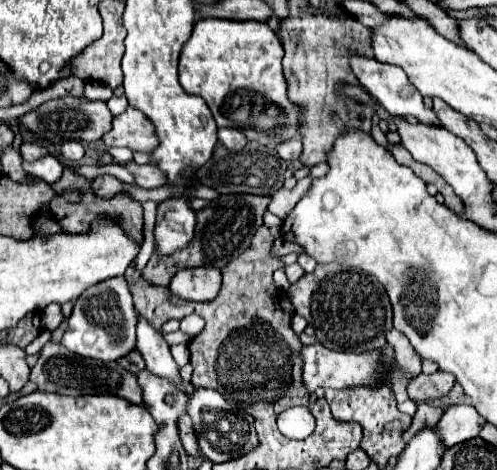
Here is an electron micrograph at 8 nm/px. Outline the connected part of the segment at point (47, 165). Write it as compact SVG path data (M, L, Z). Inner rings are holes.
M51 153L43 155L43 157L37 159L35 163L25 163L25 161L23 161L23 169L29 171L29 173L33 173L35 177L47 181L47 183L55 183L55 181L61 177L61 173L63 173L63 165L61 165L59 159L53 157Z

